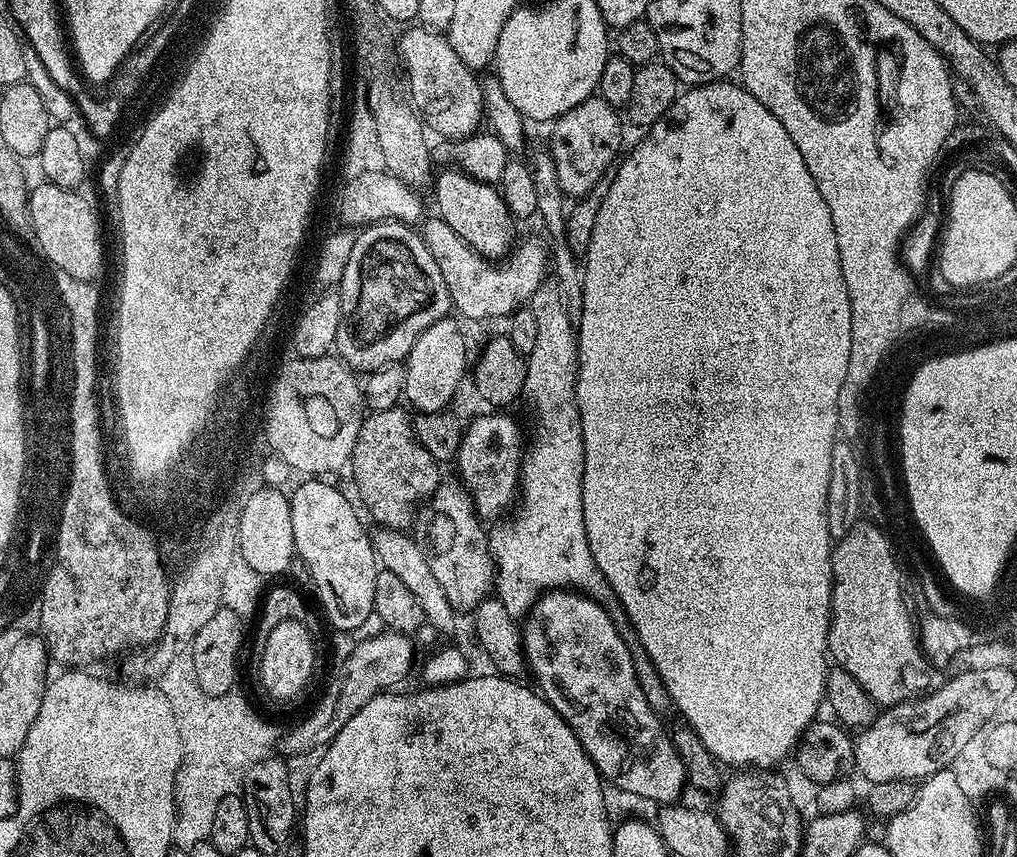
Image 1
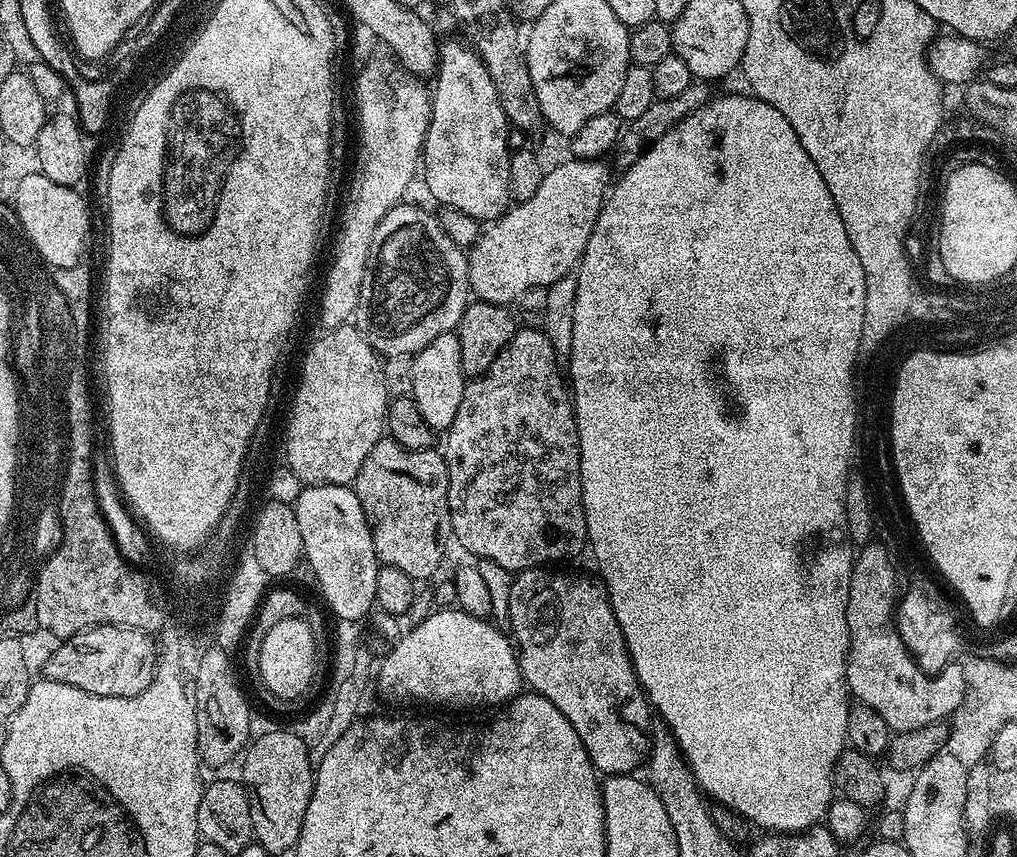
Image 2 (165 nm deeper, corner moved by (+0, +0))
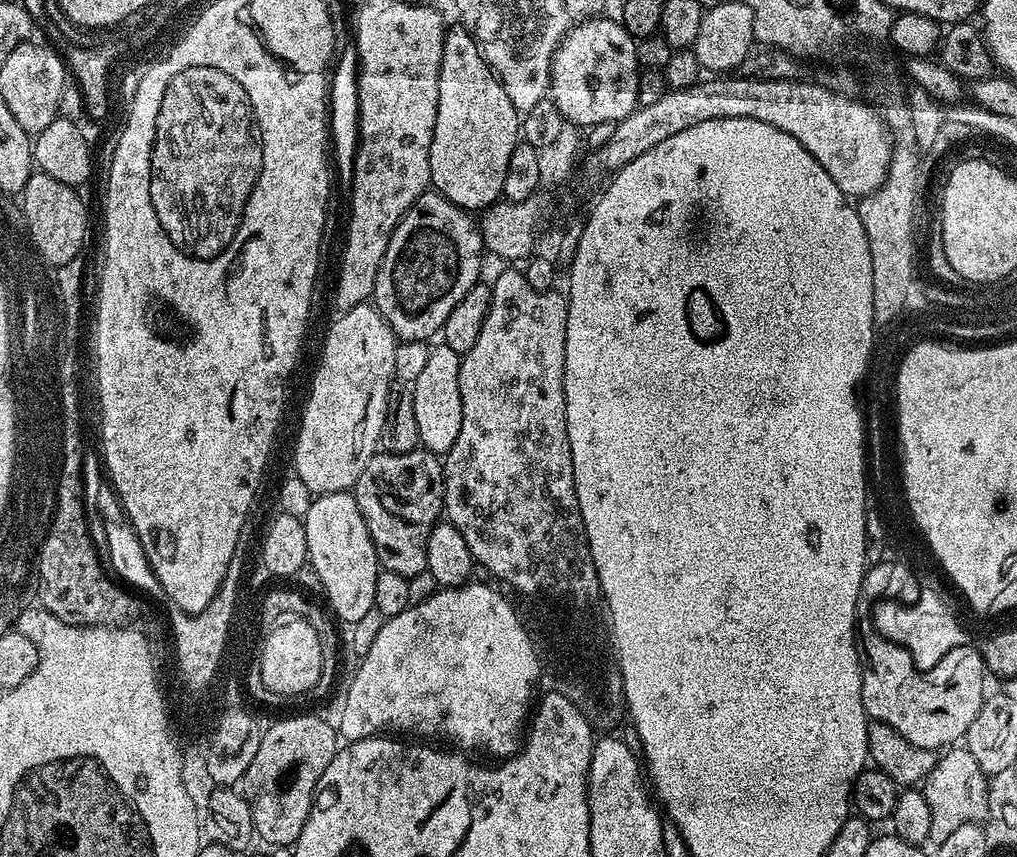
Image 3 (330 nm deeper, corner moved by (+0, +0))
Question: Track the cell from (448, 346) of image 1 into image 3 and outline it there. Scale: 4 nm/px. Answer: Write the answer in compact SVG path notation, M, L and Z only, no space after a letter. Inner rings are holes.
M443 342L432 348L422 374L411 381L414 398L414 419L418 421L420 443L427 451L443 454L454 446L458 430L462 430L462 394L458 394L458 370L461 355Z

